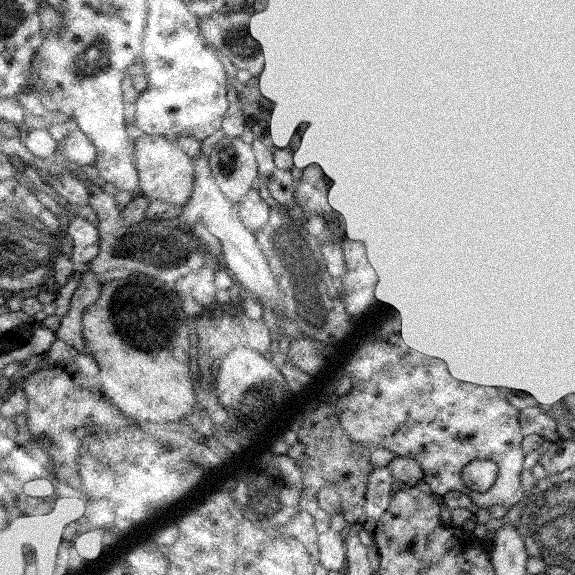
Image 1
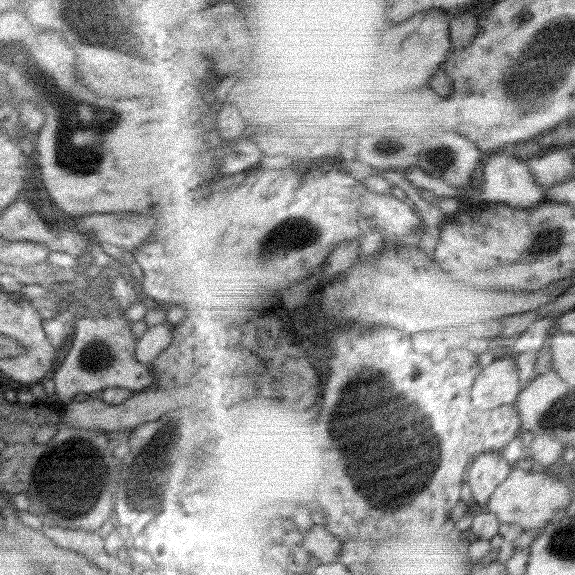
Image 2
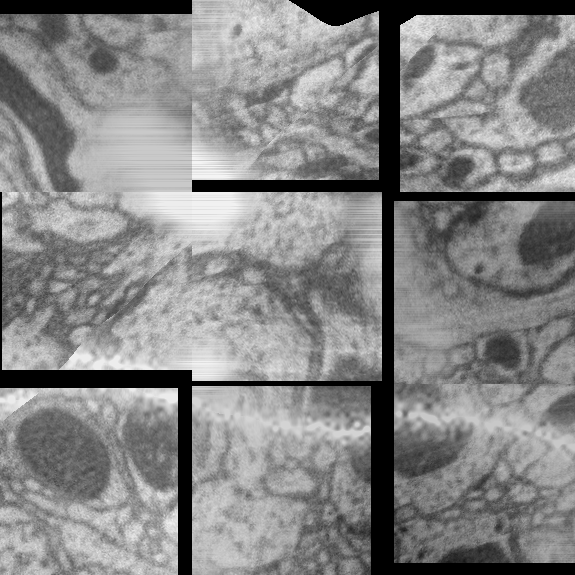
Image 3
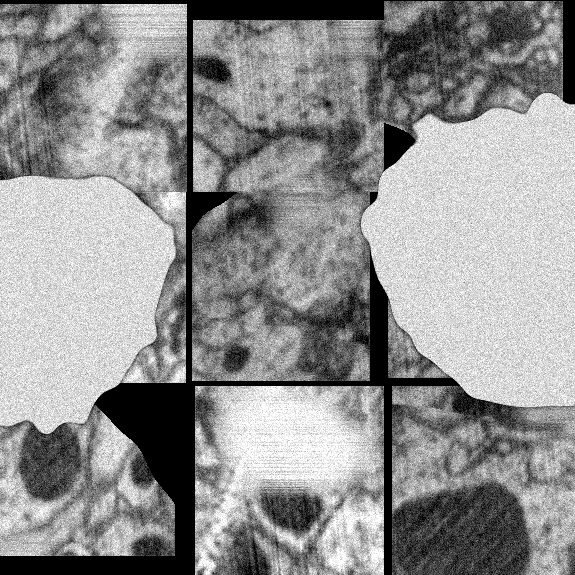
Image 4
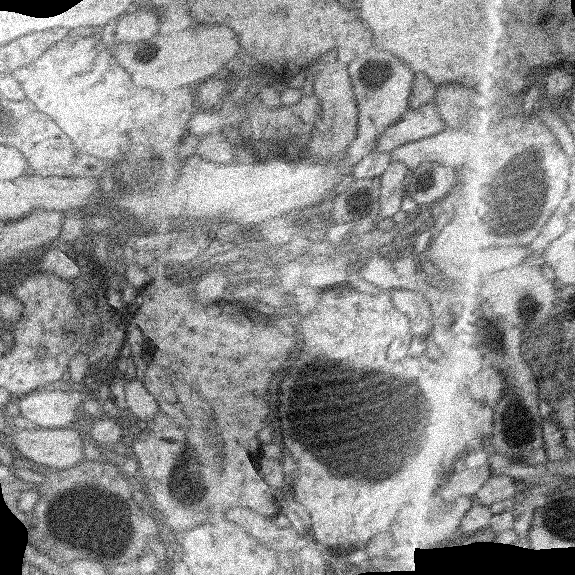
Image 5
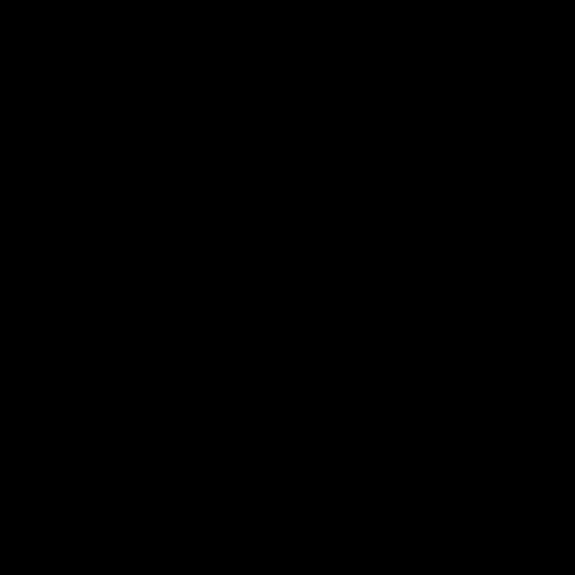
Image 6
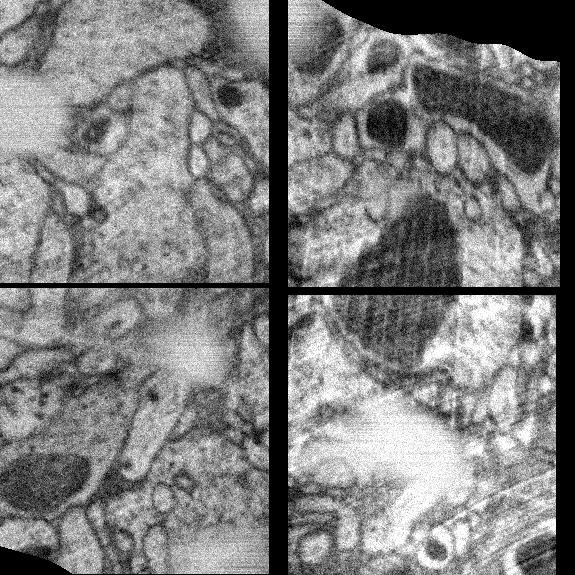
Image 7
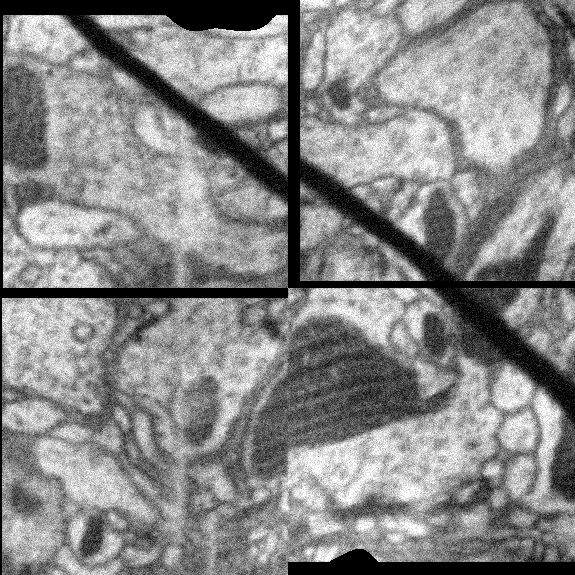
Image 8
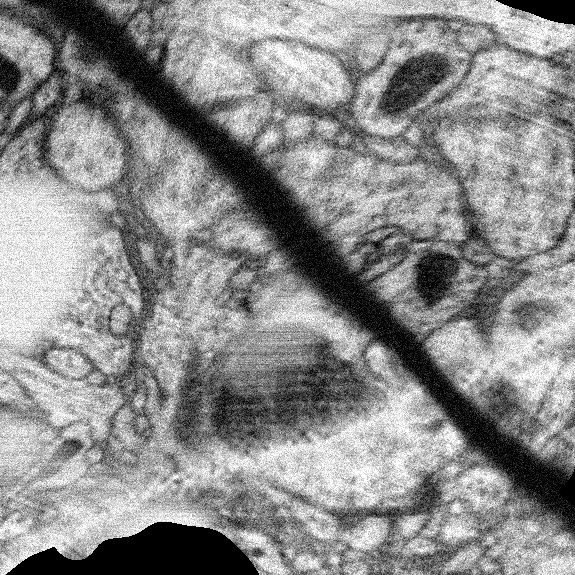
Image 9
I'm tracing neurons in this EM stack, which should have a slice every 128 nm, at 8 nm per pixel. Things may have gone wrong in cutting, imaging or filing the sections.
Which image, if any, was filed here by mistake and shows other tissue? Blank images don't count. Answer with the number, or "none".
1

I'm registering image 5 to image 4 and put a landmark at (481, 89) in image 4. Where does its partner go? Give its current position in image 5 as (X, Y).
(47, 374)

